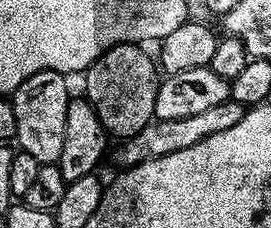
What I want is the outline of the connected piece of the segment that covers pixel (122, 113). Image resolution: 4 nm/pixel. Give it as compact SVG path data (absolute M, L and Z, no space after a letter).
M133 43L117 44L103 53L85 72L85 98L93 105L108 136L119 135L120 140L128 139L141 133L141 129L145 129L145 125L155 118L161 75L156 60L152 56L150 59L143 51L146 50L142 46Z

